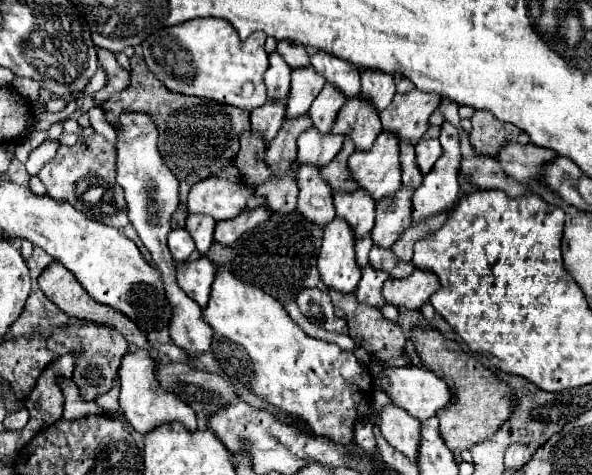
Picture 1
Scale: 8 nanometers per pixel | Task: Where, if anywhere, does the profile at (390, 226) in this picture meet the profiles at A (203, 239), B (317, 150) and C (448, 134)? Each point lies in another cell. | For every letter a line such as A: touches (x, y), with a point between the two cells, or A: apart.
A: apart
B: apart
C: touches (410, 206)

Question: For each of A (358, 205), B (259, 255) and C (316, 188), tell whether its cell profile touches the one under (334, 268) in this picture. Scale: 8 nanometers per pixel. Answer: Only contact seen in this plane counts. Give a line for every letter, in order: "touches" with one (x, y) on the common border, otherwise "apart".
A: touches (347, 225)
B: touches (317, 257)
C: touches (329, 222)

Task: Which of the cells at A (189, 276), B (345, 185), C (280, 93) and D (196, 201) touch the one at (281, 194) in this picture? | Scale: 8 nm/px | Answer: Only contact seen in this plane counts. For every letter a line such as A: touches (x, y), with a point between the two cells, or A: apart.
A: apart
B: apart
C: apart
D: touches (258, 197)

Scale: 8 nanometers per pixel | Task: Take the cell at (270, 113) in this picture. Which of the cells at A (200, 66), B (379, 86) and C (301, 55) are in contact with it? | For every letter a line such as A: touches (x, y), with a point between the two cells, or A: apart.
A: touches (260, 105)
B: apart
C: apart

